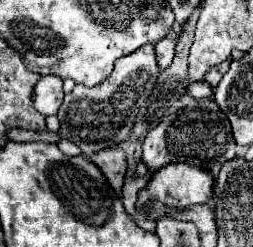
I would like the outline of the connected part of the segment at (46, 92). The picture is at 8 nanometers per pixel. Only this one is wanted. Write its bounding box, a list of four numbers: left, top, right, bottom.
[32,75,64,117]

